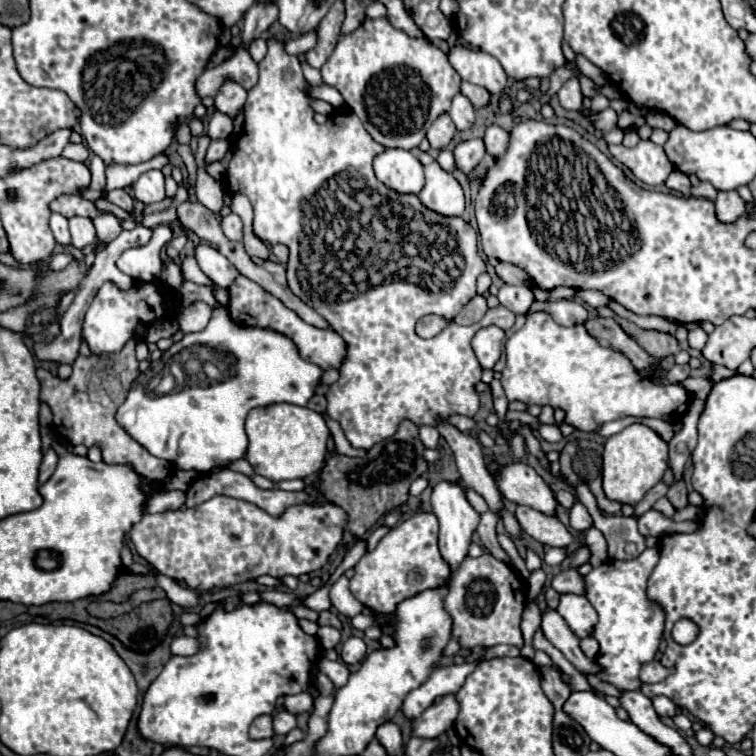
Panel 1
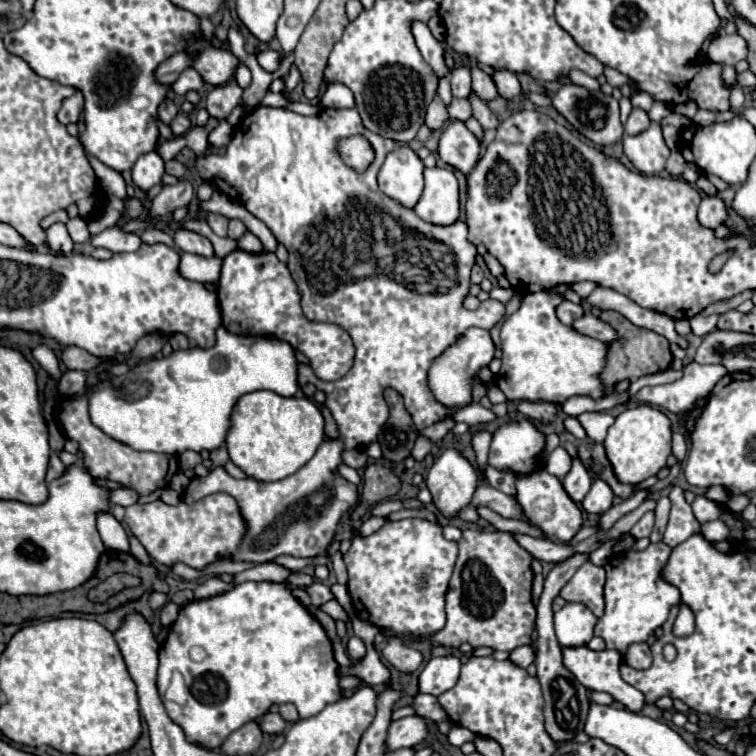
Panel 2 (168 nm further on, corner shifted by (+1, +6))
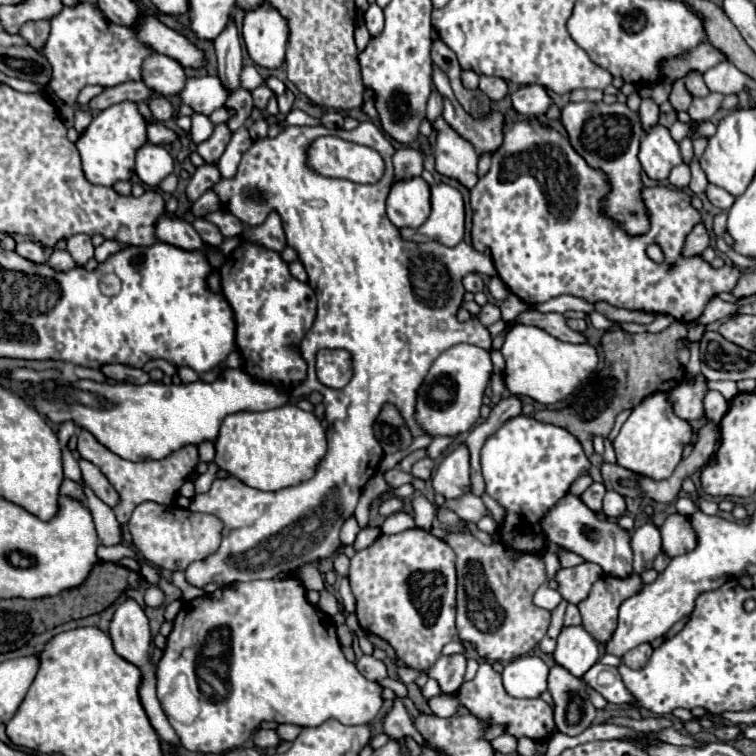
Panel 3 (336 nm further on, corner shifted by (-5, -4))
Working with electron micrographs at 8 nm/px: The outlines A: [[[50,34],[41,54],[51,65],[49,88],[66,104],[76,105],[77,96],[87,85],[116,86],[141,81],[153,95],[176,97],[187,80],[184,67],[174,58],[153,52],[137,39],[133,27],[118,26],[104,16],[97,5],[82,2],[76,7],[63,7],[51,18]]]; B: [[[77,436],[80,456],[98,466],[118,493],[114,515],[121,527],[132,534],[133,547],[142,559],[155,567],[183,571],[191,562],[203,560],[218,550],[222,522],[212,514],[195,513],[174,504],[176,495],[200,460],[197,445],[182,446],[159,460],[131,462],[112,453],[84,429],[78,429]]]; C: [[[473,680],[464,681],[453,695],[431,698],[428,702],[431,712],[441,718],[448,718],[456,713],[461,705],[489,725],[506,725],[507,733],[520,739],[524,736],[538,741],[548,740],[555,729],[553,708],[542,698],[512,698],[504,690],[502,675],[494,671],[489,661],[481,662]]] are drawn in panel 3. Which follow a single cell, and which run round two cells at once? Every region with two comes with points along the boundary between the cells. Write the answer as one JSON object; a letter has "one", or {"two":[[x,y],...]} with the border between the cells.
{"A":{"two":[[153,52],[141,63],[140,80]]},"B":{"two":[[173,504],[166,505],[151,500],[142,501],[131,512],[125,528]]},"C":"one"}

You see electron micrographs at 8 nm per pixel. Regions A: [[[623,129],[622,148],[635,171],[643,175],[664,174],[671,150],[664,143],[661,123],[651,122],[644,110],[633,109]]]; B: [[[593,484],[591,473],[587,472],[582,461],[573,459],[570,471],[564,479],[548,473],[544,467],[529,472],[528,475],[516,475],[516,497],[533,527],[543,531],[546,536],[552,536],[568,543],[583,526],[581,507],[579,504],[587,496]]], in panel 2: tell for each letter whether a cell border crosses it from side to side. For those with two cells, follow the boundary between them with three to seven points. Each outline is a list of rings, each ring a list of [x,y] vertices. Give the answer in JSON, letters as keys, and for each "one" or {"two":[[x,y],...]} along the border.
{"A":{"two":[[651,122],[640,133],[625,135]]},"B":{"two":[[561,479],[561,485],[567,495],[578,504]]}}

